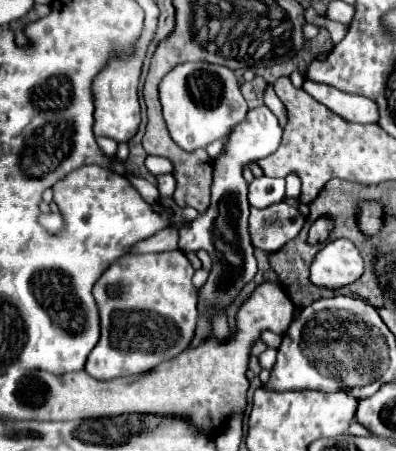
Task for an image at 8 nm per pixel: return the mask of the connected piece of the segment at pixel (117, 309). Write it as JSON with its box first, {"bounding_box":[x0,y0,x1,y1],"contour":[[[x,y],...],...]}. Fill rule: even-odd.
{"bounding_box":[86,251,196,379],"contour":[[[164,251],[164,253],[144,253],[144,255],[122,255],[116,259],[104,275],[94,285],[94,299],[100,313],[100,341],[92,349],[86,361],[86,373],[90,373],[96,379],[114,379],[124,375],[136,375],[154,369],[160,361],[172,359],[178,353],[182,353],[190,339],[194,337],[196,327],[196,289],[192,285],[192,265],[186,259],[186,255],[176,251]],[[120,283],[122,295],[112,299],[106,295],[106,285]]]}

